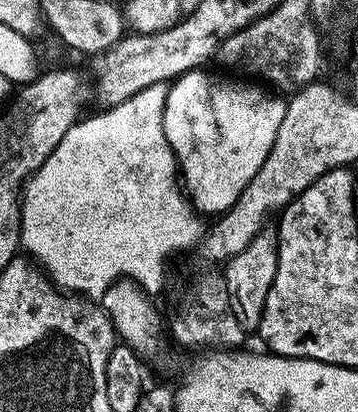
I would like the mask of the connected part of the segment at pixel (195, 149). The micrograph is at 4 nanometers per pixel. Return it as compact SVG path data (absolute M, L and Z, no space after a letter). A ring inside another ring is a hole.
M207 71L187 72L168 87L162 129L174 152L177 172L191 207L204 217L215 218L228 212L233 202L241 198L241 190L249 186L253 174L261 170L261 162L269 158L269 150L273 150L273 142L277 142L277 130L281 130L281 118L285 118L287 100L266 92L262 83L247 78L230 80Z

